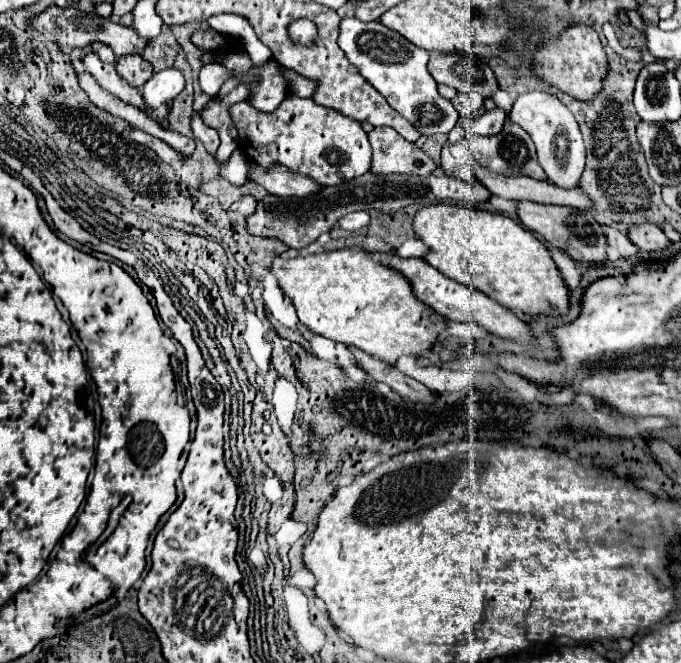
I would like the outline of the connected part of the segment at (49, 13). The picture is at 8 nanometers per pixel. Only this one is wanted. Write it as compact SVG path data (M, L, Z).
M50 7L46 9L44 13L40 13L38 17L32 19L32 23L36 25L38 31L50 31L56 35L56 41L60 47L86 47L86 45L92 45L92 43L102 43L102 45L108 45L116 57L122 57L122 55L132 55L132 53L142 53L144 47L148 45L148 39L140 37L132 27L124 27L120 23L112 23L110 19L104 19L96 13L84 13L80 9L74 9L70 7L70 13L68 9L60 9L60 7Z

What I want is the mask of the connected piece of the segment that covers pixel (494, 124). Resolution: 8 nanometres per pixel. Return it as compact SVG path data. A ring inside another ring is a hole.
M502 109L488 111L470 123L470 133L474 133L474 135L496 135L496 133L500 133L504 121L506 121L506 113Z

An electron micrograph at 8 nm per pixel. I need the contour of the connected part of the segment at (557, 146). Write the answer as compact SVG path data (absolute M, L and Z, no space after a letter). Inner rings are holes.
M530 91L516 97L510 121L516 121L516 125L520 125L532 137L536 145L538 163L544 169L550 183L562 189L572 189L578 185L578 179L584 171L586 151L584 151L584 143L582 143L582 135L576 125L576 119L556 97L542 91Z

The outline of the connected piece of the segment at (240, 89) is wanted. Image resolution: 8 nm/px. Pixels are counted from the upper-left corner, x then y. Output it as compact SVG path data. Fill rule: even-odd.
M241 84L235 89L232 89L228 95L220 97L220 99L210 99L204 107L202 107L202 121L216 129L222 143L218 147L218 153L214 157L214 161L218 165L224 165L228 163L232 151L238 147L238 135L236 135L236 127L234 127L234 121L230 117L230 107L238 101L247 99L250 93L250 85Z

